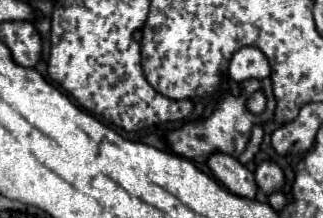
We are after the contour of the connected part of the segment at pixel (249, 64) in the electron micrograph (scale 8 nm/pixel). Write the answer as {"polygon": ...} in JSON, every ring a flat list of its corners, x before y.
{"polygon":[[245,46,237,50,229,62,229,76,235,82,243,82,249,78,263,80,269,74,271,74,271,66,267,62,267,56,255,46]]}

